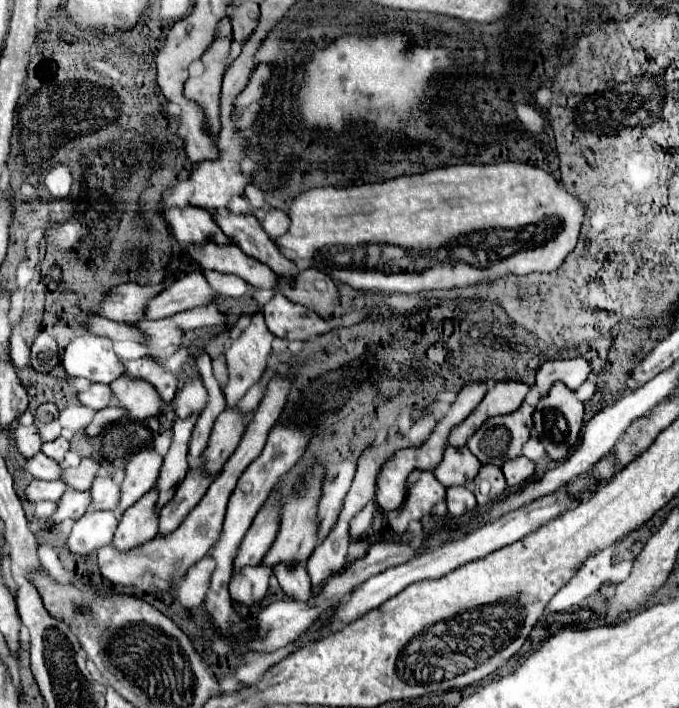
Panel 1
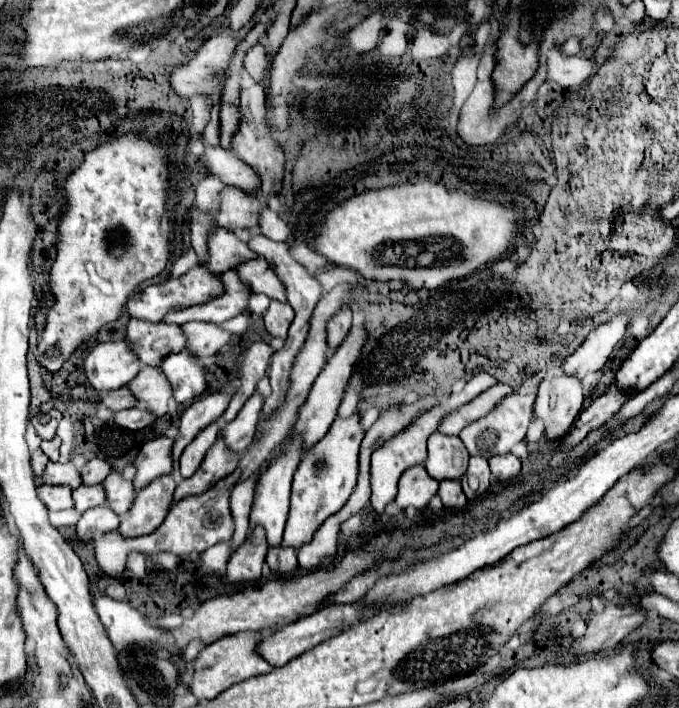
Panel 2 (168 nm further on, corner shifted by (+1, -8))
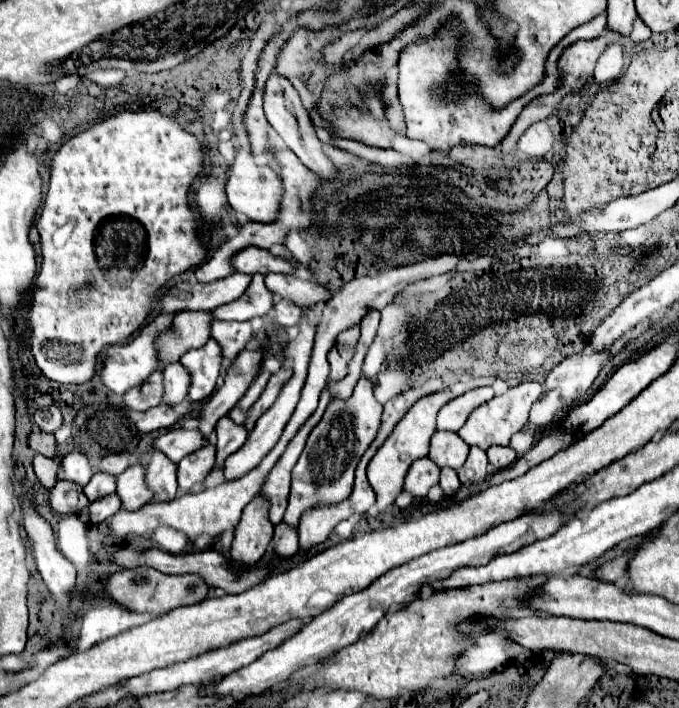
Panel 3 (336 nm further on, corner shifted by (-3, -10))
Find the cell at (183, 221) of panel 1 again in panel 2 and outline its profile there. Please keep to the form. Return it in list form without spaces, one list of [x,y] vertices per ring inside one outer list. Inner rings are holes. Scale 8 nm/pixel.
[[[223,227],[213,229],[209,235],[209,261],[205,265],[209,271],[225,273],[249,259],[257,259],[257,253],[251,255],[251,249],[245,241]]]

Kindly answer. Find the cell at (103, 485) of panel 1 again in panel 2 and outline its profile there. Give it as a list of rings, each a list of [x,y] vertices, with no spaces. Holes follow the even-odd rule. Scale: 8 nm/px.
[[[113,471],[105,481],[105,491],[107,491],[107,505],[117,513],[117,515],[125,515],[133,501],[135,501],[135,487],[131,481],[123,479],[119,471]]]

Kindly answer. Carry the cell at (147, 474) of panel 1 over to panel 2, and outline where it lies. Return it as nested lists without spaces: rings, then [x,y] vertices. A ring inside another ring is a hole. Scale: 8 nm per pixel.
[[[165,435],[155,437],[141,447],[141,451],[135,459],[135,467],[137,467],[137,475],[133,479],[135,489],[141,489],[149,481],[173,471],[171,449],[173,449],[173,439],[165,437]]]

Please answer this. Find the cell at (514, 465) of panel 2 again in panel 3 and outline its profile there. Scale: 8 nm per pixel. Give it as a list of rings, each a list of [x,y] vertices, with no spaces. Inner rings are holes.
[[[489,447],[487,451],[487,457],[489,457],[489,463],[497,469],[507,469],[515,463],[517,459],[517,453],[511,449],[511,447]]]

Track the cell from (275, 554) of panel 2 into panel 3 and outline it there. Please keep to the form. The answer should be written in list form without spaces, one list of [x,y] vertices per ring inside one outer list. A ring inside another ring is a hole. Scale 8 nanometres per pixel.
[[[283,523],[281,527],[275,527],[275,537],[273,537],[273,549],[279,557],[289,559],[299,551],[299,543],[297,543],[297,531],[293,531],[287,523]]]

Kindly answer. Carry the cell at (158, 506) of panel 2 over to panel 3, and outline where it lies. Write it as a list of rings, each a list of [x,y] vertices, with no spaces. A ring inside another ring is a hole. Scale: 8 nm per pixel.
[[[155,455],[149,463],[145,481],[147,487],[153,491],[153,499],[167,503],[177,497],[177,465],[165,459],[165,455]]]

